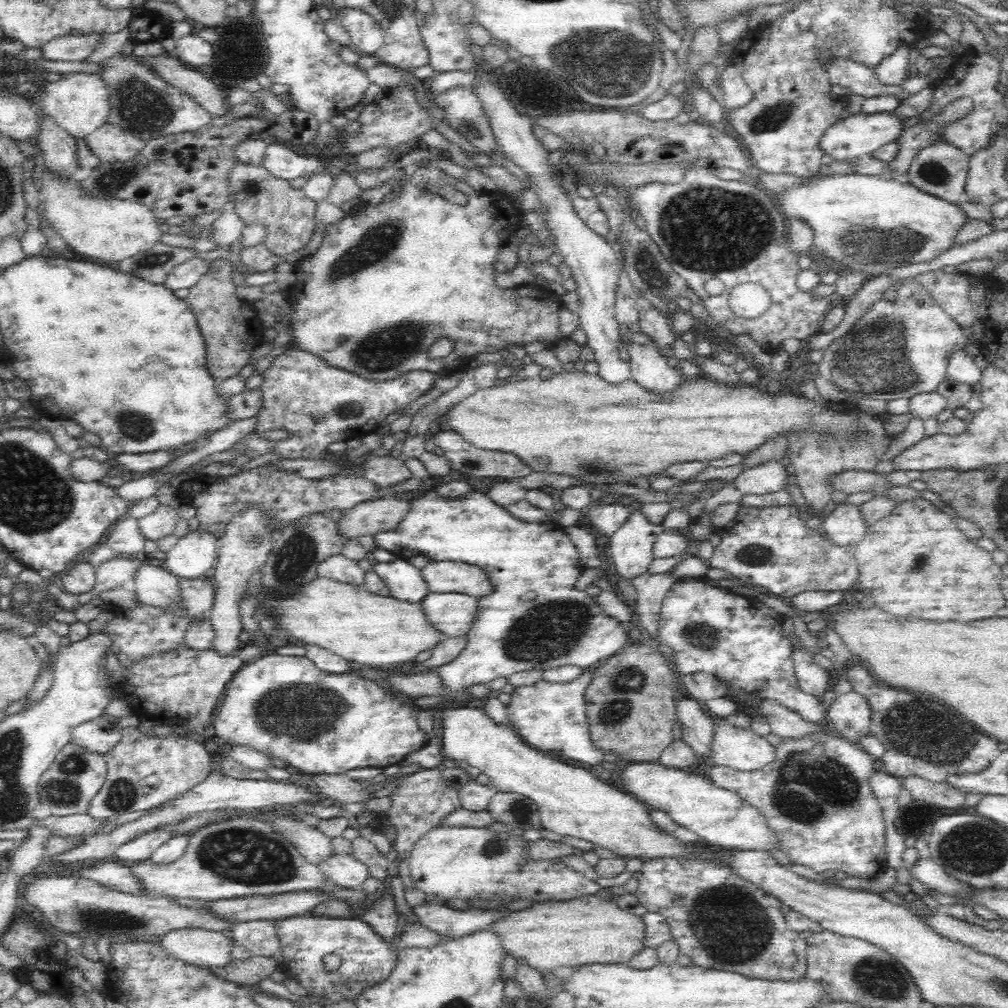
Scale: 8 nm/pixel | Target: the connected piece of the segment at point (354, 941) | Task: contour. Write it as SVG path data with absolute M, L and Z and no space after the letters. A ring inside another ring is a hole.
M298 914L274 921L276 937L280 945L280 960L277 968L286 978L294 979L307 995L324 997L331 1004L338 1001L356 1002L367 988L386 980L398 962L398 950L386 942L358 915L350 918L332 918L315 914ZM326 954L338 954L342 962L338 970L326 972L322 958Z

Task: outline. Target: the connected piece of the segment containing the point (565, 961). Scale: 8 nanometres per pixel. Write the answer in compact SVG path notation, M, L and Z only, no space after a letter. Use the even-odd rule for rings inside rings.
M598 895L564 902L535 903L501 918L490 929L498 933L503 952L509 952L515 960L522 958L542 974L560 966L628 965L630 959L647 946L646 925L642 917L620 909L615 900Z

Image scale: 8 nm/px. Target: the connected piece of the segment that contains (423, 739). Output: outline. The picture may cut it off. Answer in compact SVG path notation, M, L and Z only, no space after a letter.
M268 654L256 662L246 662L227 684L224 703L216 711L213 735L232 748L248 746L312 775L345 775L357 768L386 769L430 743L429 736L418 727L416 707L392 697L372 680L358 678L356 674L326 674L309 658L298 656L302 654Z

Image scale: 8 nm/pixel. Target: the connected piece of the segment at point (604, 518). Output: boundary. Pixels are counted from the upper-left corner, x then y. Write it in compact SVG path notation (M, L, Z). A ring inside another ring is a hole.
M611 503L602 507L589 507L585 513L589 516L592 526L611 537L630 520L632 511L634 510L624 504Z

